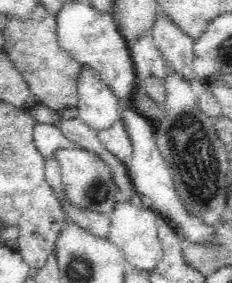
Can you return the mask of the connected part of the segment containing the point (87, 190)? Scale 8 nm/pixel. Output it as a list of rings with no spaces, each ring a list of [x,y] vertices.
[[[69,147],[69,149],[57,149],[53,153],[53,159],[61,167],[61,183],[65,187],[65,193],[75,207],[81,209],[91,209],[91,211],[101,211],[105,215],[113,215],[115,205],[119,203],[119,189],[113,177],[113,171],[107,167],[105,159],[101,159],[97,153],[91,153],[89,149],[83,147]]]

